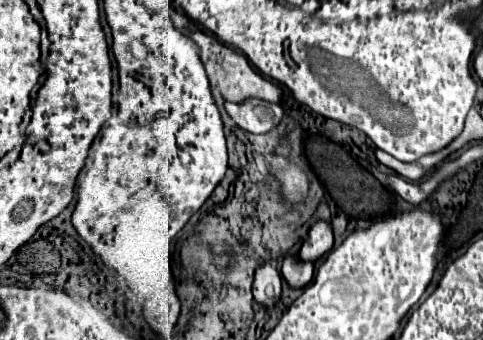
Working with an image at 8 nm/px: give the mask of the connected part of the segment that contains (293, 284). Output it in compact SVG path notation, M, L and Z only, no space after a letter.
M286 256L282 262L282 276L290 288L304 288L314 276L314 264L300 262L296 256Z

